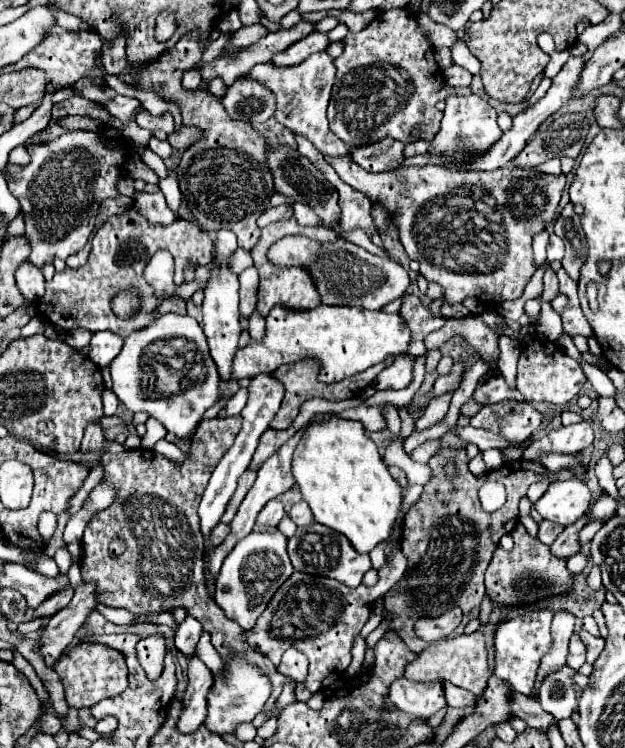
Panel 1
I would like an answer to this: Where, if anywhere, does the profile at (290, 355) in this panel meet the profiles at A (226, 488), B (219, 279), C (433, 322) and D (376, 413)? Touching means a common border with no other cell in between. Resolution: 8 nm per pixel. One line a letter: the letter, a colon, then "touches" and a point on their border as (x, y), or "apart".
A: touches (260, 374)
B: touches (232, 364)
C: touches (410, 331)
D: apart

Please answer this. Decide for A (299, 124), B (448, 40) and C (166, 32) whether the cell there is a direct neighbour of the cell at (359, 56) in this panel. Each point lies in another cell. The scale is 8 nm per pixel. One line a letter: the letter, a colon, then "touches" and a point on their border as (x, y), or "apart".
A: touches (326, 111)
B: touches (426, 32)
C: apart

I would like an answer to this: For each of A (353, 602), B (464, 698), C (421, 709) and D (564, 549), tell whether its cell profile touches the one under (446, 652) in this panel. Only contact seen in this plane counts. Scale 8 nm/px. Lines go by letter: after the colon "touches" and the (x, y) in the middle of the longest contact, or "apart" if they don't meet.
A: apart
B: touches (461, 687)
C: touches (422, 680)
D: apart

